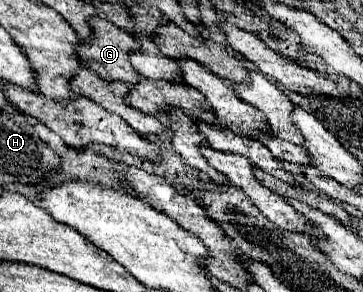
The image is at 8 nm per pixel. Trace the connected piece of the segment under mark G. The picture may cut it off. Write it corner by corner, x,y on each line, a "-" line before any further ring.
96,16
96,18
92,20
92,32
94,32
94,36
92,36
94,40
92,40
92,42
90,42
90,40
84,42
84,46
80,48
80,54
82,54
82,58
86,60
86,66
88,66
90,70
94,70
94,72
96,72
102,80
106,80
106,82
138,84
138,82
142,80
142,76
140,76
138,70
130,64
130,54
140,48
138,40
136,40
132,34
116,28
112,22
108,22
106,18
100,18
100,16

